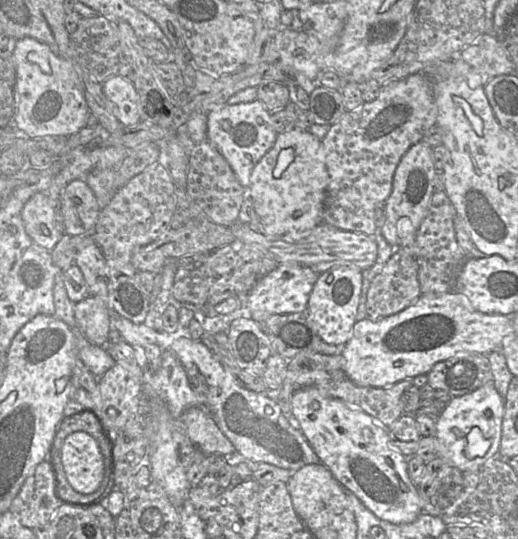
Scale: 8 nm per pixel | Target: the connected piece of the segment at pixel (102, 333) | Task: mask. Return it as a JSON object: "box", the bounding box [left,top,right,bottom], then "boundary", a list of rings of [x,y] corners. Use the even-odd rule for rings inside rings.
{"box":[75,295,111,347],"boundary":[[[89,295],[75,304],[77,326],[93,345],[104,347],[111,329],[111,310],[99,297]]]}

